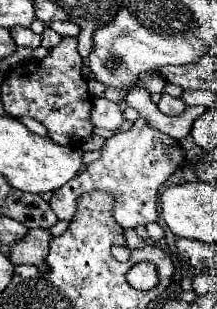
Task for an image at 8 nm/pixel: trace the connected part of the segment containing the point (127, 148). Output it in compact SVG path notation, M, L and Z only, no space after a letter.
M139 118L129 130L113 134L101 152L103 156L97 162L87 164L87 168L79 172L75 180L69 180L63 188L53 192L49 206L57 218L65 222L73 220L79 194L91 190L109 190L115 198L113 216L123 228L137 228L147 226L149 222L157 222L157 192L185 160L185 150L179 146L179 142L167 134L161 134L143 118Z

